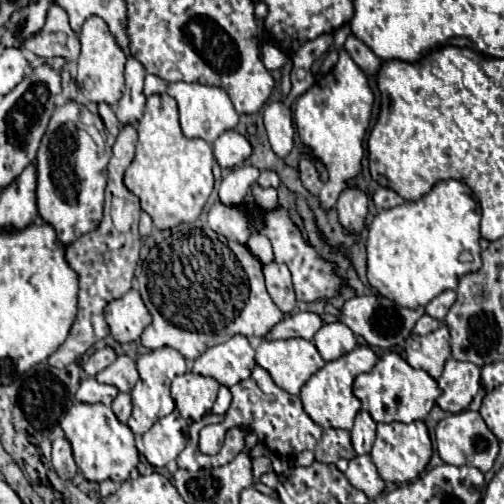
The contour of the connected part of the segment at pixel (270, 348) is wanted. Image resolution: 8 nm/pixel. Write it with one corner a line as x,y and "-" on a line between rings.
262,340
256,348
256,364
270,372
276,386
290,394
298,394
306,380
324,366
312,340

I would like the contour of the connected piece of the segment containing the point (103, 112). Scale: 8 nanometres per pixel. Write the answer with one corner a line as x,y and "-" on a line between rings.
98,104
98,116
102,118
102,122
104,122
104,126
106,126
108,142
110,142
110,146
112,146
112,142
114,142
114,140
116,140
116,136
118,136
120,122
118,122
118,118
116,118
114,110
112,110
110,106
106,106
106,104

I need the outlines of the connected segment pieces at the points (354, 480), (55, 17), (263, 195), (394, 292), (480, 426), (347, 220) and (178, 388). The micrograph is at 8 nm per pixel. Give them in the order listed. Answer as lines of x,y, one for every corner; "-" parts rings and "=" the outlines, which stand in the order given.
368,454
356,456
348,462
346,478
358,490
362,490
368,498
376,498
384,490
384,480
378,476
378,470
=
52,4
46,12
44,26
28,40
24,40
24,48
46,60
54,56
76,60
80,54
80,40
70,30
66,10
62,10
58,4
=
258,190
256,198
258,198
258,206
264,210
274,210
278,206
276,190
=
442,180
438,182
424,198
418,202
404,202
402,206
380,210
366,234
367,279
370,286
390,298
398,306
416,308
426,306
434,296
444,290
456,290
458,280
464,274
476,272
482,266
480,260
480,214
476,214
476,200
472,198
470,188
460,180
=
462,410
458,414
450,414
436,424
436,450
446,464
474,466
482,472
488,472
498,456
498,438
488,430
478,412
=
352,186
342,190
336,208
340,224
344,224
344,228
348,228
354,234
360,234
364,230
364,218
368,214
368,198
360,188
=
186,372
172,380
170,394
172,394
176,410
182,414
182,418
198,420
210,412
214,398
218,394
218,388
220,388
220,384
214,382
214,378

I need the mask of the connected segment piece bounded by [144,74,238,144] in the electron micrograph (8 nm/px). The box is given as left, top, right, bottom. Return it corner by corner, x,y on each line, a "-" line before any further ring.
146,74
144,82
144,94
168,94
178,102
178,112
180,112
180,126
182,134
186,138
202,138
204,142
212,144
222,132
236,128
238,124
238,114
228,98
228,94
218,88
218,86
204,86
198,82
166,82
154,74

